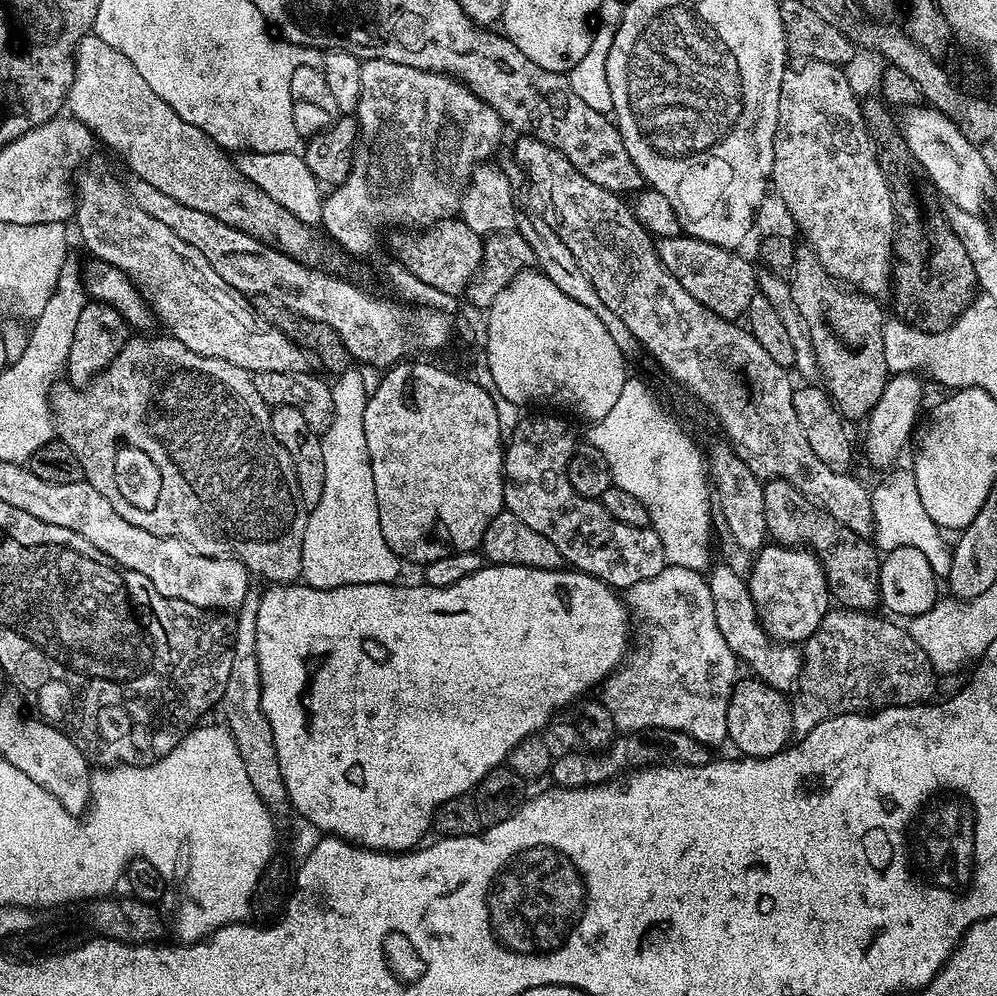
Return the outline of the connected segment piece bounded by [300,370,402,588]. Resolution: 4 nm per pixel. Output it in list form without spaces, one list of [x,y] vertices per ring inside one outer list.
[[[355,370],[341,372],[331,381],[334,398],[334,418],[322,433],[322,458],[326,466],[326,486],[318,506],[311,508],[302,538],[303,583],[310,588],[340,588],[355,584],[390,584],[401,579],[400,557],[390,550],[386,538],[382,538],[382,526],[378,522],[378,498],[374,494],[374,470],[366,444],[364,415],[370,395],[369,385],[364,385],[364,376]]]

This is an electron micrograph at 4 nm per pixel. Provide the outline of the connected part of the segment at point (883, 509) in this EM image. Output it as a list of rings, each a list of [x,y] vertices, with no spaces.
[[[904,470],[897,476],[889,478],[886,484],[880,484],[871,489],[872,493],[872,527],[874,529],[874,544],[885,553],[895,548],[913,548],[926,554],[926,562],[934,570],[938,578],[947,578],[950,574],[952,548],[944,541],[945,533],[926,514],[922,506],[922,498],[918,498],[918,486],[914,482],[911,471]]]

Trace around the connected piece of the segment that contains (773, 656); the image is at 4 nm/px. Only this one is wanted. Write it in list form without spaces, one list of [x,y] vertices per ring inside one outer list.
[[[724,564],[714,568],[706,576],[710,586],[710,598],[714,598],[714,618],[718,621],[718,630],[722,630],[722,638],[726,638],[726,646],[730,646],[737,661],[744,663],[745,660],[752,667],[751,675],[765,682],[780,682],[776,680],[782,679],[784,672],[799,673],[801,649],[791,644],[779,643],[764,631],[760,619],[756,617],[747,579]]]

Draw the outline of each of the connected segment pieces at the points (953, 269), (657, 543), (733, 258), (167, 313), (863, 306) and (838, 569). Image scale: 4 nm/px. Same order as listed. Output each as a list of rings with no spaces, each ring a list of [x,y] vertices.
[[[923,216],[920,220],[902,220],[896,218],[897,230],[894,239],[894,261],[892,270],[892,295],[896,302],[895,315],[924,332],[944,332],[957,318],[960,311],[972,299],[976,287],[974,266],[962,247],[962,242],[948,226],[948,217],[943,220],[929,220]]]
[[[552,415],[556,416],[528,416],[525,420],[518,421],[512,437],[507,437],[504,446],[506,511],[530,526],[530,530],[542,534],[542,538],[548,538],[554,546],[558,546],[561,559],[575,571],[590,574],[613,590],[626,590],[634,586],[634,582],[646,582],[646,578],[654,578],[654,574],[666,567],[662,538],[658,538],[651,526],[639,528],[626,526],[626,522],[618,522],[618,518],[614,518],[614,514],[610,514],[610,510],[606,510],[606,506],[602,506],[599,500],[586,498],[578,494],[574,486],[570,486],[568,463],[578,447],[578,439],[572,433],[571,426],[563,420],[563,415]]]
[[[687,234],[659,238],[655,243],[656,252],[666,270],[670,270],[670,274],[682,282],[682,290],[686,290],[690,298],[702,302],[702,306],[724,320],[736,322],[747,313],[750,298],[758,295],[758,272],[757,269],[752,269],[752,264],[746,257],[739,256],[739,251],[719,248]]]
[[[92,168],[89,172],[84,172],[80,176],[80,181],[74,184],[74,225],[80,231],[80,236],[84,239],[86,247],[92,251],[91,255],[97,260],[106,262],[110,266],[114,266],[125,272],[132,279],[133,284],[137,285],[140,295],[148,302],[149,308],[152,309],[155,319],[165,324],[167,331],[173,340],[182,342],[182,346],[186,346],[190,350],[194,350],[203,356],[210,358],[222,358],[226,362],[234,362],[234,366],[242,366],[250,373],[265,372],[266,370],[274,370],[275,372],[306,372],[309,371],[310,356],[305,349],[294,343],[285,332],[278,330],[274,325],[268,323],[263,315],[260,316],[251,308],[249,297],[242,292],[236,292],[227,284],[222,282],[222,278],[218,278],[218,274],[214,274],[214,266],[210,266],[210,262],[206,262],[206,258],[202,258],[202,254],[198,254],[198,250],[194,250],[194,246],[190,246],[190,242],[182,242],[182,238],[178,238],[178,234],[174,234],[174,230],[170,230],[163,222],[158,222],[158,218],[150,218],[150,214],[146,214],[146,210],[142,210],[133,202],[128,194],[128,189],[123,183],[119,184],[114,177],[108,172],[99,172],[98,169]]]
[[[807,246],[797,247],[796,261],[790,273],[790,283],[794,294],[794,303],[802,313],[802,319],[806,321],[806,326],[810,326],[810,342],[814,346],[814,358],[816,365],[820,367],[819,379],[822,381],[823,387],[845,421],[863,421],[868,413],[874,410],[878,398],[882,398],[882,390],[890,379],[880,333],[886,323],[886,315],[884,316],[883,310],[880,309],[881,301],[871,296],[865,296],[859,290],[849,290],[826,270],[826,266],[820,261],[818,254]]]
[[[773,478],[764,484],[762,510],[766,510],[768,535],[775,543],[807,546],[819,558],[831,599],[837,605],[849,610],[877,607],[882,560],[877,549],[865,537],[854,534],[845,524],[839,524],[830,514],[816,508],[785,480]]]

